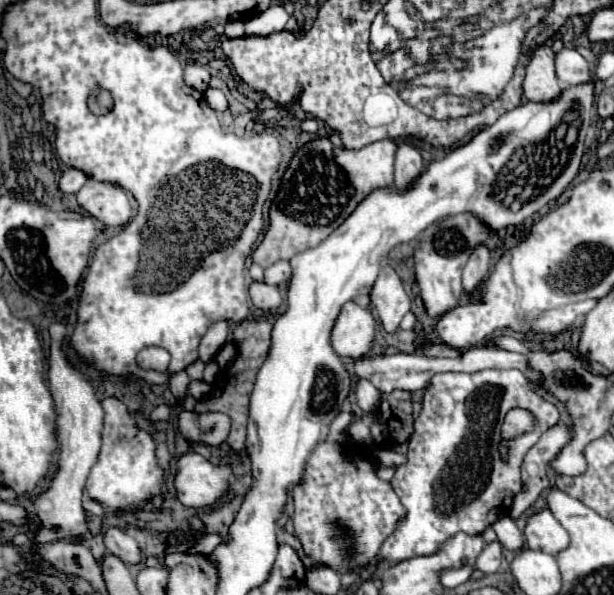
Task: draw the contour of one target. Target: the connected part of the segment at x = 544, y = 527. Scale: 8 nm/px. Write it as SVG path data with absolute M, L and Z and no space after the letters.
M548 509L528 519L524 535L530 549L546 551L548 555L554 555L554 557L570 545L570 537L566 529L556 521L556 517Z

